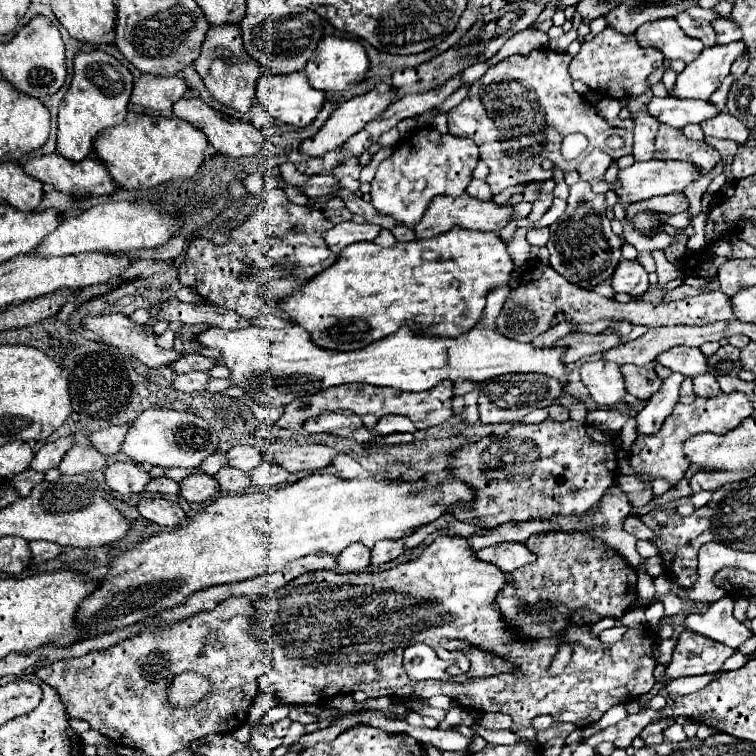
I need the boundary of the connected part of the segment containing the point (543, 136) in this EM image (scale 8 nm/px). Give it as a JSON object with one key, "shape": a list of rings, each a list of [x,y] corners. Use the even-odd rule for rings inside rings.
{"shape":[[[540,48],[540,50],[534,50],[534,52],[530,52],[528,56],[520,56],[520,54],[516,54],[516,56],[510,56],[510,58],[506,58],[506,60],[502,60],[500,64],[496,64],[496,66],[492,66],[492,68],[488,68],[488,72],[478,80],[478,82],[474,82],[472,86],[470,86],[470,90],[468,90],[468,96],[458,104],[458,106],[454,106],[450,112],[448,112],[448,130],[450,130],[450,134],[452,136],[470,136],[476,144],[478,144],[478,150],[480,150],[480,158],[488,164],[488,168],[490,168],[490,174],[486,176],[486,182],[488,182],[488,186],[490,186],[490,190],[492,190],[492,194],[498,194],[500,190],[504,190],[504,188],[508,188],[508,186],[516,186],[516,184],[528,184],[528,182],[538,182],[538,180],[550,180],[552,178],[552,172],[554,172],[554,168],[562,168],[562,170],[570,170],[570,168],[576,168],[578,166],[578,162],[584,158],[584,156],[588,156],[594,148],[600,148],[600,150],[604,150],[604,152],[608,152],[612,158],[620,158],[620,156],[626,156],[626,154],[632,154],[632,130],[622,130],[622,128],[610,128],[608,124],[606,124],[606,120],[604,118],[600,118],[598,114],[596,114],[596,110],[594,110],[594,106],[592,104],[588,104],[574,88],[572,88],[572,78],[570,78],[570,74],[568,74],[568,64],[570,64],[570,56],[566,54],[566,52],[554,52],[554,50],[550,50],[550,48]],[[574,132],[580,132],[580,134],[584,134],[586,138],[588,138],[588,150],[586,150],[586,154],[584,156],[580,156],[580,158],[576,158],[576,160],[572,160],[572,162],[566,162],[564,158],[562,158],[562,152],[560,152],[560,144],[562,144],[562,138],[566,136],[566,134],[574,134]],[[610,136],[622,136],[624,138],[624,150],[610,150],[608,148],[608,144],[606,144],[606,140],[610,138]]]}

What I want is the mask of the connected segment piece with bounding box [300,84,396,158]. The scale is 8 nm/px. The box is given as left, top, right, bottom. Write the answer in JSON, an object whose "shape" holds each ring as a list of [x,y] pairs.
{"shape":[[[380,84],[380,86],[376,86],[374,90],[370,90],[370,92],[362,94],[362,96],[356,96],[356,98],[350,98],[350,100],[342,102],[342,104],[330,114],[330,118],[326,120],[326,124],[324,124],[314,136],[310,136],[310,138],[306,138],[306,140],[300,142],[300,152],[306,154],[306,156],[314,156],[314,158],[318,156],[318,158],[322,158],[324,154],[328,154],[328,152],[340,148],[350,136],[354,136],[354,134],[360,132],[370,120],[374,120],[376,116],[380,116],[380,114],[392,104],[392,98],[394,98],[394,96],[396,96],[396,90],[392,90],[388,84]]]}

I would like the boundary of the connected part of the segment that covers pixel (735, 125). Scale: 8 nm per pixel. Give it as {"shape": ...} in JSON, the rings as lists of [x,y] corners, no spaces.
{"shape":[[[720,112],[712,120],[704,120],[704,124],[700,124],[700,126],[706,136],[728,138],[728,140],[734,140],[736,144],[744,144],[750,136],[748,128],[728,112]]]}

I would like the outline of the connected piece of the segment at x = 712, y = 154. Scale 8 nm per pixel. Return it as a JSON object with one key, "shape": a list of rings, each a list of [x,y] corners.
{"shape":[[[666,124],[660,126],[654,158],[682,160],[682,162],[696,164],[700,168],[700,176],[710,174],[712,168],[720,162],[720,154],[716,148],[712,148],[704,140],[690,140],[684,136],[682,130],[668,128]]]}

